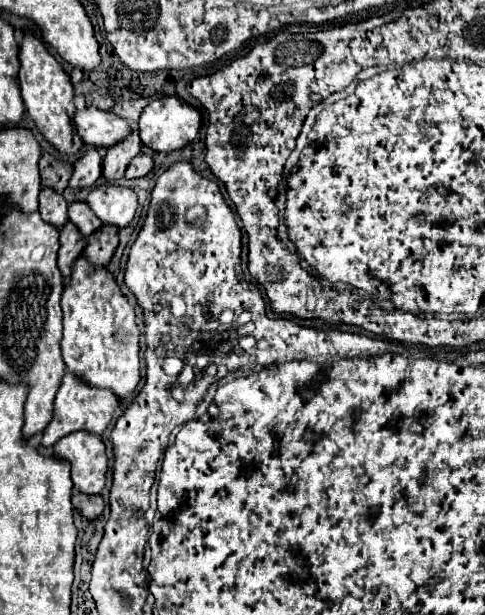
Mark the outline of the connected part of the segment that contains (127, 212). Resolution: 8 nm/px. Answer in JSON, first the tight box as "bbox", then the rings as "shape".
{"bbox":[87,184,137,226],"shape":[[[97,184],[87,196],[87,204],[103,224],[127,226],[137,210],[137,196],[131,188],[117,184]]]}

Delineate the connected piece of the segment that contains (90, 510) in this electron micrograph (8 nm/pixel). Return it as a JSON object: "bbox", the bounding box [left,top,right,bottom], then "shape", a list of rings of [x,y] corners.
{"bbox":[77,494,103,520],"shape":[[[79,494],[77,496],[77,510],[81,512],[81,516],[93,520],[103,512],[103,498],[101,496],[87,496],[87,494]]]}

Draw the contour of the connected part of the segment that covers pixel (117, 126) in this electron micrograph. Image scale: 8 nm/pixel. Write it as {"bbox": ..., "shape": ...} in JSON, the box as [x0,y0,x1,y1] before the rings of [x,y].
{"bbox":[73,106,131,148],"shape":[[[87,106],[75,112],[73,124],[77,128],[77,134],[83,138],[83,142],[97,148],[109,148],[115,142],[121,142],[131,132],[127,120],[111,112],[99,110],[97,106]]]}

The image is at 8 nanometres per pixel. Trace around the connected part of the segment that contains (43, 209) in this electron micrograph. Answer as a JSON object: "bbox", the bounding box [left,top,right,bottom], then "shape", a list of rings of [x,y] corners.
{"bbox":[39,188,69,228],"shape":[[[43,188],[39,194],[39,214],[45,222],[51,222],[57,228],[63,228],[63,224],[69,220],[67,218],[67,200],[51,190],[51,188]]]}

